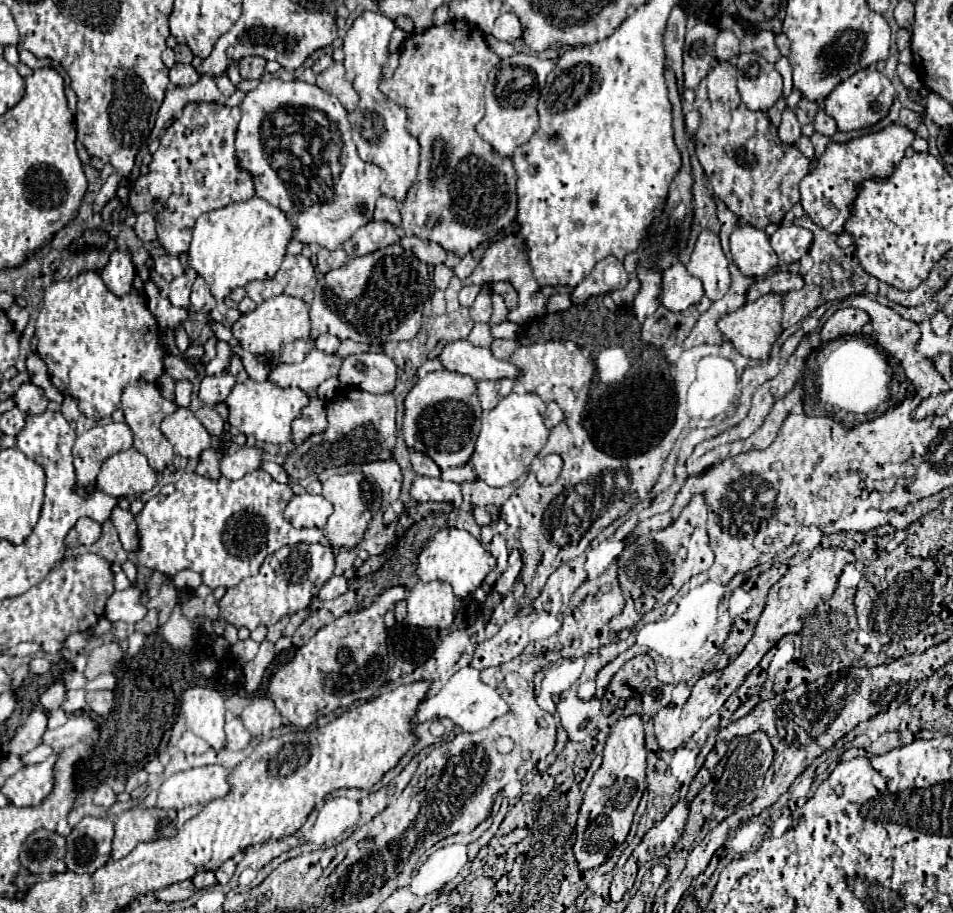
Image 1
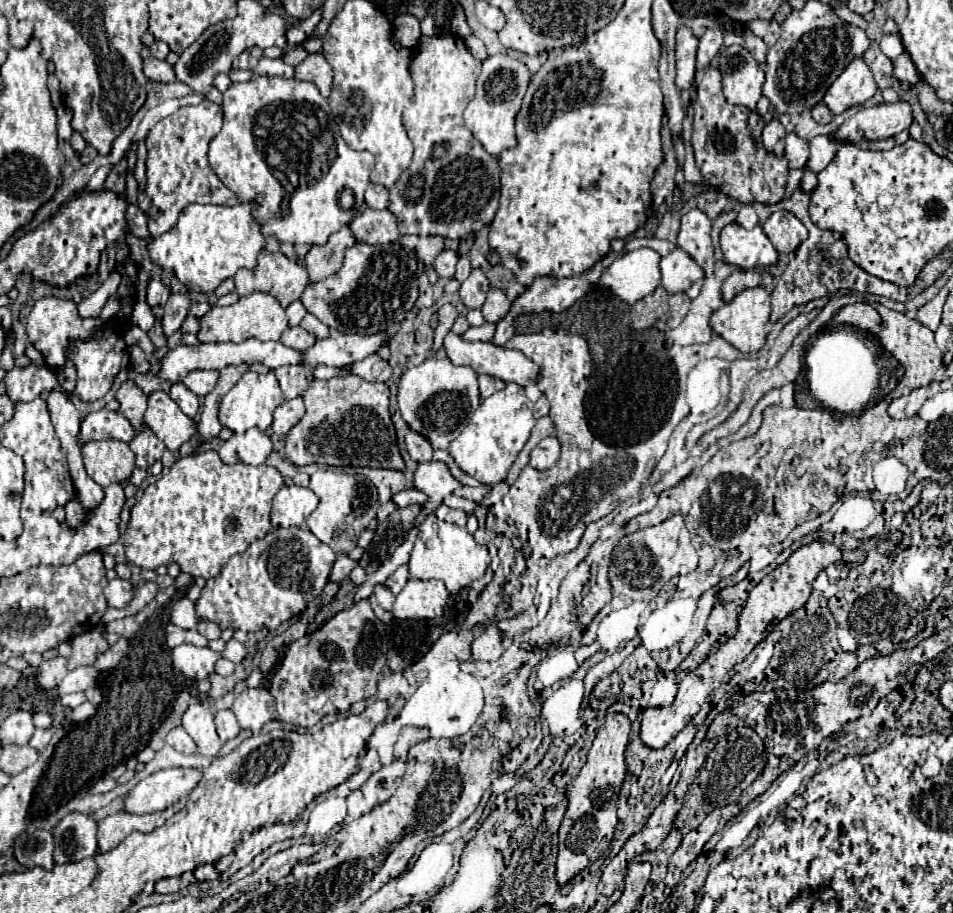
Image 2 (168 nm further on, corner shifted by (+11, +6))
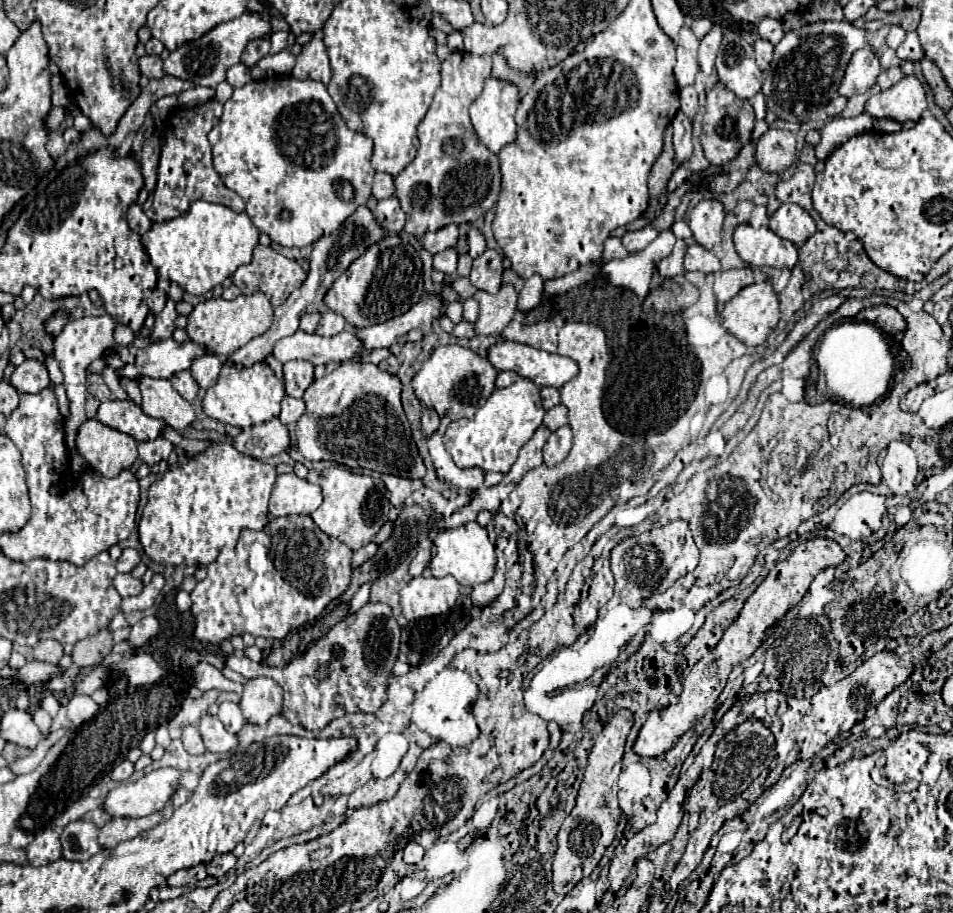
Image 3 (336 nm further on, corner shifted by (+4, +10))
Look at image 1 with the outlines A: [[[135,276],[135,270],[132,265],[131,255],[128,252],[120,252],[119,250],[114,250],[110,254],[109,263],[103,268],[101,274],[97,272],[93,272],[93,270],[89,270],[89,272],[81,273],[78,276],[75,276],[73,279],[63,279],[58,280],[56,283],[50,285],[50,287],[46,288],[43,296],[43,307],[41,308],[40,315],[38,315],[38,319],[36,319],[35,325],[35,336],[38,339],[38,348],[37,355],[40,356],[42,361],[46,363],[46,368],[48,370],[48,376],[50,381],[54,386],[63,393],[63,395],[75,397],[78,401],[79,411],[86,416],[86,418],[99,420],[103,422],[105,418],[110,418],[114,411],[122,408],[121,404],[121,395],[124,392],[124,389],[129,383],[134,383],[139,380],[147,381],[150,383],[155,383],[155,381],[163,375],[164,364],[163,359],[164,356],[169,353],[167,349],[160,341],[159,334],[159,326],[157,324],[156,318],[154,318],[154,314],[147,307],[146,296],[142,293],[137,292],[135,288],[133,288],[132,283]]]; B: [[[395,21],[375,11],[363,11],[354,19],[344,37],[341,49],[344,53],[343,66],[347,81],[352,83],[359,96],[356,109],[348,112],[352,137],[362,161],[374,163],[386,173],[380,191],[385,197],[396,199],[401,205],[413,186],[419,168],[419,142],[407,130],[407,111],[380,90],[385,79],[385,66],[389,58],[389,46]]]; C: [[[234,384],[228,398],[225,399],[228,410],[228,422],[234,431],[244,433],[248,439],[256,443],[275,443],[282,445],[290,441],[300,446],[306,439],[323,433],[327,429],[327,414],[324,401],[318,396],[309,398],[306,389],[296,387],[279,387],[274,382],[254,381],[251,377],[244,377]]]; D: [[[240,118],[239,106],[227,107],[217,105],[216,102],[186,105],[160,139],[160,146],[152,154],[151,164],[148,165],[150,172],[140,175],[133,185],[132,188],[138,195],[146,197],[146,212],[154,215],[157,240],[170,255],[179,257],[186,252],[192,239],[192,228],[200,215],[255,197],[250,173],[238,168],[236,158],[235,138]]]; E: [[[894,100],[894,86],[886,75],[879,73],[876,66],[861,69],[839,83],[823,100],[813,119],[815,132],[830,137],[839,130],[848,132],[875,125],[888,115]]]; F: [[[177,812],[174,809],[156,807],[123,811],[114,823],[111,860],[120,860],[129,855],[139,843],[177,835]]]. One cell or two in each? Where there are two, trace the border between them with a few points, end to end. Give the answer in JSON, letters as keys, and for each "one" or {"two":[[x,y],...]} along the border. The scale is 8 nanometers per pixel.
{"A":{"two":[[101,274],[101,280],[117,295],[126,294],[132,287]]},"B":"one","C":{"two":[[309,398],[308,402],[299,411],[299,415],[291,423],[291,434]]},"D":"one","E":{"two":[[820,106],[833,118],[839,129]]},"F":"one"}

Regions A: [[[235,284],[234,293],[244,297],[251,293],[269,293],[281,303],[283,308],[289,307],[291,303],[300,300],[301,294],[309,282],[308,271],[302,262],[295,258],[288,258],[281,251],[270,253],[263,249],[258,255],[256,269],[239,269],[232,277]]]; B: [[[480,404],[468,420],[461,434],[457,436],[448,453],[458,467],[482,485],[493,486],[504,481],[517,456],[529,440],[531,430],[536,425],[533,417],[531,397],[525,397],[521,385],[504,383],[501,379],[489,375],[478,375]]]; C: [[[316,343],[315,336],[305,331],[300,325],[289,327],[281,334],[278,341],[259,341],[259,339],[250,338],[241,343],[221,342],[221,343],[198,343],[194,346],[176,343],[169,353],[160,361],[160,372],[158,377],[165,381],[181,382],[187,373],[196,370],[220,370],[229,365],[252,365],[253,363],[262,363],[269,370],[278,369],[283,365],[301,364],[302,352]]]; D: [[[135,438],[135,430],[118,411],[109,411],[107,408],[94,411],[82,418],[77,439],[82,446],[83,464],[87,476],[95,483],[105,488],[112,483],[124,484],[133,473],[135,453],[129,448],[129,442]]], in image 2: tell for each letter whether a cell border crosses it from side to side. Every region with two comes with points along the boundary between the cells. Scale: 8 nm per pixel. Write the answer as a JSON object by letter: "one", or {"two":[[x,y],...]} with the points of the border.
{"A":"one","B":{"two":[[506,383],[503,388],[480,400]]},"C":{"two":[[279,342],[291,348],[302,351]]},"D":{"two":[[128,443],[109,437],[102,440],[91,440],[81,445]]}}

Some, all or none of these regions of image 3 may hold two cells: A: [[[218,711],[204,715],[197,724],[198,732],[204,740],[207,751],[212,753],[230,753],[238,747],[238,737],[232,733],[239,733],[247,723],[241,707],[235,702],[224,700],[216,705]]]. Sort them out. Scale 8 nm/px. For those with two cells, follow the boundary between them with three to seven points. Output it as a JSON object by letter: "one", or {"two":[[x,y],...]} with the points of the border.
{"A":{"two":[[214,712],[223,726],[231,733]]}}

